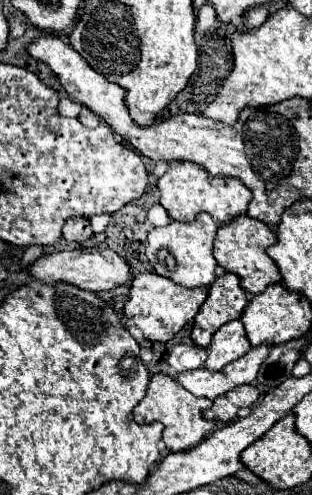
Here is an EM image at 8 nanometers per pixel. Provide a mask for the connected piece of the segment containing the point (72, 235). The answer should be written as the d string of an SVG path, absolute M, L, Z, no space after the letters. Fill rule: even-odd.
M74 217L74 219L68 219L66 225L64 225L64 239L68 243L84 243L92 237L92 229L90 229L90 223L88 219L82 219L82 217Z

